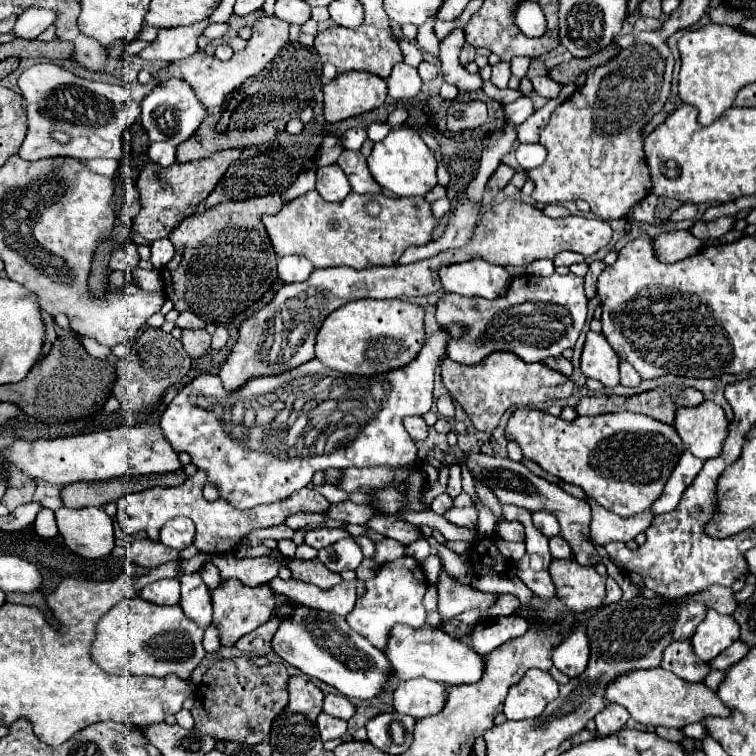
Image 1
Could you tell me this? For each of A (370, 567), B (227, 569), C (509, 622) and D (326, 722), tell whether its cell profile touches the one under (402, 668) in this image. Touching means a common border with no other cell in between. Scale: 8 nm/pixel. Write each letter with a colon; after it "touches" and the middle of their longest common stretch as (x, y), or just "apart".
A: apart
B: apart
C: touches (474, 647)
D: apart

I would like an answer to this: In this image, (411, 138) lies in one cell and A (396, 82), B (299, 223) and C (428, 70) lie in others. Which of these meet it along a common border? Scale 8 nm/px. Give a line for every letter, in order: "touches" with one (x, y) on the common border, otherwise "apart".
A: apart
B: touches (410, 196)
C: apart

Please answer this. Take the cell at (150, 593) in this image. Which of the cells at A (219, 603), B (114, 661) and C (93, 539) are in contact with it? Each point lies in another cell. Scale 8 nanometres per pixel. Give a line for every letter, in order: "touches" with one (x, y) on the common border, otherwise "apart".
A: apart
B: touches (156, 603)
C: apart

